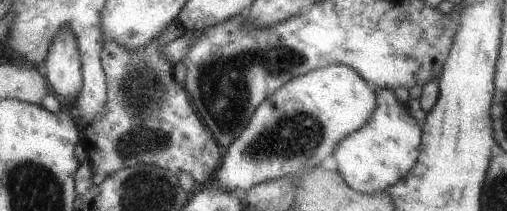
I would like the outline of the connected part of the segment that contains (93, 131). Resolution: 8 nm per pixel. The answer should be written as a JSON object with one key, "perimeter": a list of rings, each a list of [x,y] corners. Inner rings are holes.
{"perimeter":[[[173,19],[141,48],[130,51],[116,42],[102,44],[100,65],[106,82],[104,111],[79,131],[93,185],[103,182],[112,172],[135,165],[153,165],[175,176],[187,173],[195,180],[196,187],[207,184],[214,175],[223,151],[191,110],[187,93],[175,82],[172,66],[161,50],[165,43],[184,31]]]}

